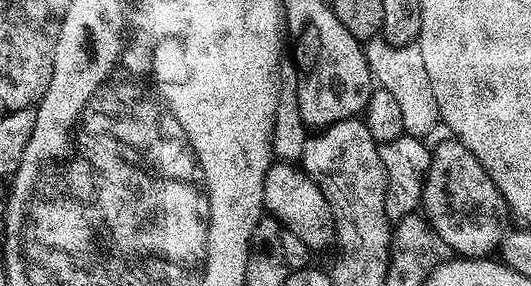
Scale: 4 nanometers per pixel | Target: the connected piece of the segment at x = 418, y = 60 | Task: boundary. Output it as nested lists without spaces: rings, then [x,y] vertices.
[[[381,36],[371,38],[364,45],[364,54],[370,64],[372,77],[376,83],[394,96],[400,105],[401,116],[404,117],[405,131],[408,135],[424,137],[438,123],[439,109],[433,99],[432,86],[429,84],[425,60],[422,59],[421,48],[417,44],[396,46],[387,44]]]

